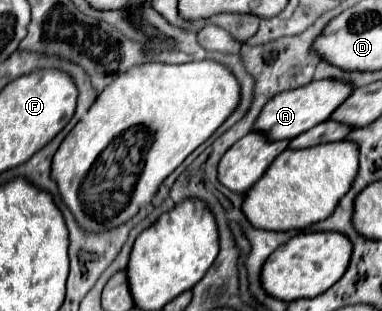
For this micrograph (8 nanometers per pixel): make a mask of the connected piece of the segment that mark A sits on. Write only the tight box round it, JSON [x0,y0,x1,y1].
[255,79,353,139]

